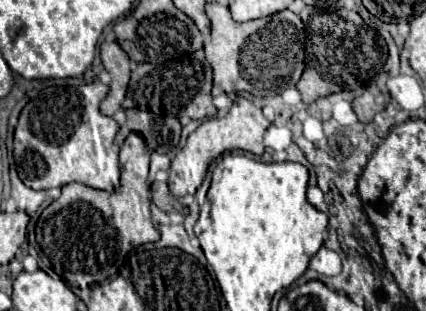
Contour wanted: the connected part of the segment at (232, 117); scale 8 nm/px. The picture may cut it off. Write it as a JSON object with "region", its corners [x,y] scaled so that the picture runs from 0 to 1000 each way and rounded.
{"region":[[[554,312],[545,350],[535,357],[531,376],[498,376],[484,383],[437,453],[432,479],[418,486],[418,498],[404,518],[399,537],[399,582],[394,601],[404,614],[404,627],[413,633],[432,633],[441,621],[460,621],[460,608],[474,595],[493,524],[526,486],[549,486],[549,479],[568,479],[568,486],[587,486],[596,498],[615,498],[620,492],[620,466],[615,466],[615,441],[620,421],[634,408],[634,389],[620,376],[615,350],[601,344],[592,325],[582,325],[577,312]]]}

